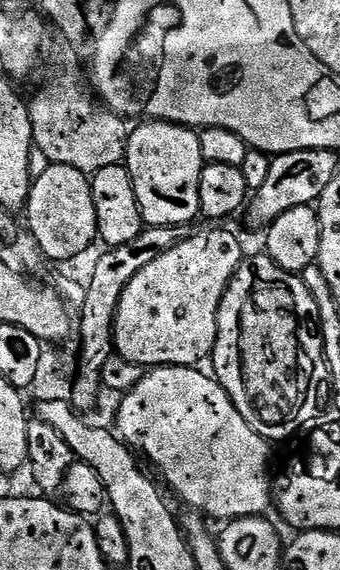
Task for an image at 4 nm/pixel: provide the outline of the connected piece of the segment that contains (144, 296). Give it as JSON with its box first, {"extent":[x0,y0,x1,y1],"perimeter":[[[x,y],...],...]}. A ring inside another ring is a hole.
{"extent":[114,226,244,366],"perimeter":[[[210,226],[207,232],[198,232],[187,235],[185,240],[172,246],[172,250],[168,250],[168,254],[160,254],[160,258],[152,258],[152,262],[148,262],[148,266],[144,266],[144,270],[140,270],[140,274],[136,274],[136,278],[132,278],[132,282],[128,282],[128,286],[124,290],[124,294],[120,298],[120,306],[116,310],[116,318],[114,319],[114,346],[119,356],[125,356],[127,360],[131,360],[133,364],[141,364],[143,366],[198,366],[201,360],[213,353],[216,346],[216,338],[218,337],[218,311],[220,310],[220,302],[224,298],[224,294],[228,290],[228,286],[232,282],[232,278],[236,274],[236,270],[242,265],[244,253],[242,253],[242,244],[230,232],[225,232],[222,226]]]}

